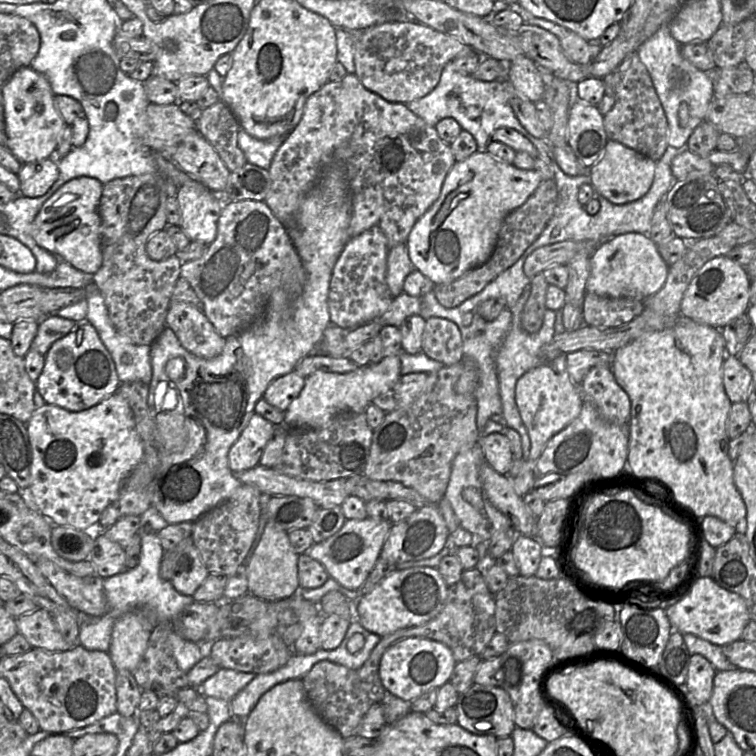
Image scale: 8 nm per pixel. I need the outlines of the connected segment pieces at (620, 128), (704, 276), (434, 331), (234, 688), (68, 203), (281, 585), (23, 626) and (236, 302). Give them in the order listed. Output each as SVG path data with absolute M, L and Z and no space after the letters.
M636 52L626 56L610 73L602 78L605 94L614 98L614 106L604 115L608 140L614 140L641 154L659 161L668 144L668 121L651 76Z
M727 255L708 260L692 278L680 305L682 316L699 323L721 329L739 315L745 313L750 303L751 278L745 267Z
M430 317L425 321L421 351L444 366L461 362L464 352L459 327L440 317Z
M219 669L214 675L202 682L197 689L205 697L231 701L256 674L245 673L233 669Z
M73 178L45 201L31 224L31 237L40 247L74 268L91 275L96 273L102 264L99 213L102 190L103 184L95 178Z
M267 522L259 544L250 561L245 565L248 593L265 601L279 601L290 598L299 587L298 557L288 538L288 532Z
M36 608L32 612L16 618L18 634L21 634L32 648L49 652L72 648L57 630L52 615L45 609Z
M245 200L225 201L222 207L221 215L217 222L217 235L215 240L207 245L206 250L198 259L182 262L180 277L187 280L191 288L197 294L198 298L201 300L202 311L208 320L215 327L216 331L222 337L226 338L249 327L260 316L269 294L275 288L282 288L289 295L292 295L292 297L297 297L300 295L307 280L307 273L293 245L288 229L275 217L268 205L264 201Z

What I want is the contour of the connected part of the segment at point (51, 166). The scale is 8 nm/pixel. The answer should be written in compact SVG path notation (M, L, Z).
M54 157L23 163L17 173L19 195L36 198L44 195L59 176L58 160Z

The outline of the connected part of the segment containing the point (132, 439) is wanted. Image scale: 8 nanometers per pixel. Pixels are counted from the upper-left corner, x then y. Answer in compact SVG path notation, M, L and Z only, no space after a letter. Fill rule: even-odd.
M116 392L80 412L45 403L34 410L27 432L32 449L30 485L21 493L28 497L29 508L36 508L53 526L93 531L102 512L118 499L122 480L143 458L127 400Z

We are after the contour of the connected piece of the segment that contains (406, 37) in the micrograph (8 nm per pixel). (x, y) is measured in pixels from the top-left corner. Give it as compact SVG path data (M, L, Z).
M413 19L387 20L352 32L354 32L354 74L365 88L389 102L406 104L427 95L439 83L447 63L474 50L459 39Z

